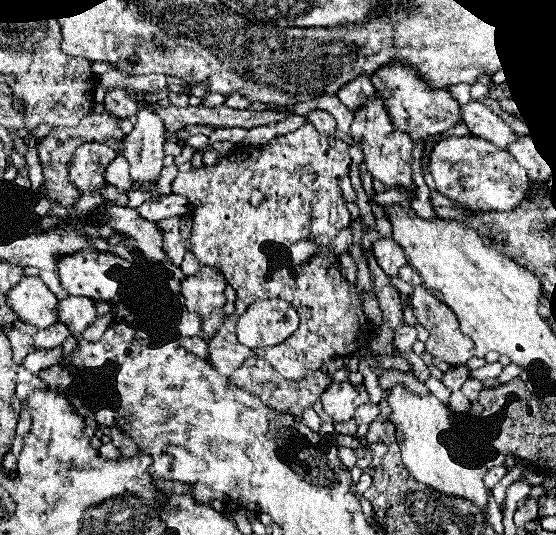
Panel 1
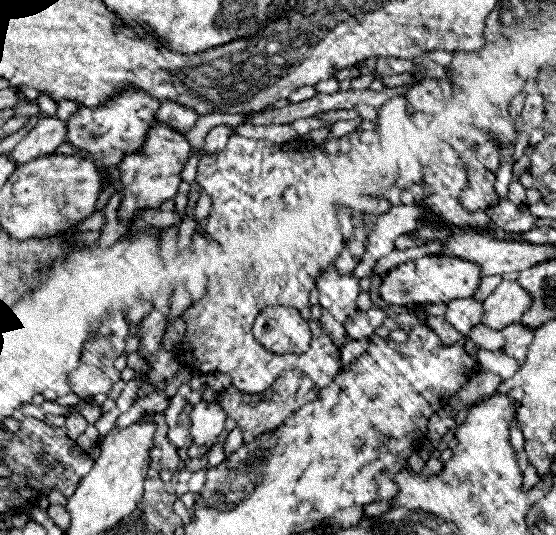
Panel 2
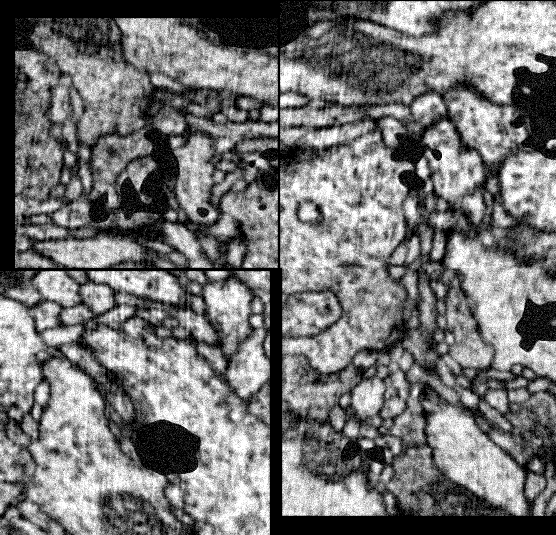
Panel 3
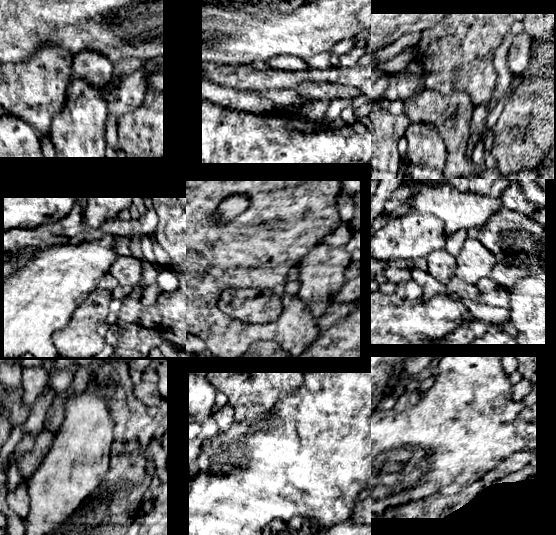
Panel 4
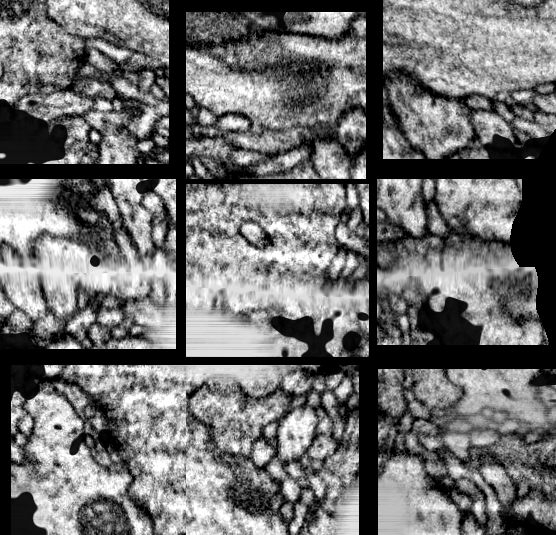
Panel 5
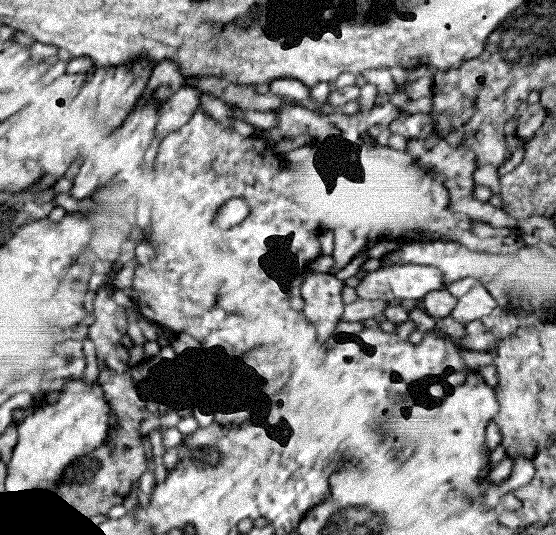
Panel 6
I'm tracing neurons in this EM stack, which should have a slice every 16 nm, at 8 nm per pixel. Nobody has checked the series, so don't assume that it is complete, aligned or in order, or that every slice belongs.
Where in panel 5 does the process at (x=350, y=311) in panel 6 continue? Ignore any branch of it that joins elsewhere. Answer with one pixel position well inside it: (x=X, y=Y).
(x=143, y=313)

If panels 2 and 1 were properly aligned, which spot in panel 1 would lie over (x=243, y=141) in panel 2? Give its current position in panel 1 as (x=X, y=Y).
(x=299, y=132)

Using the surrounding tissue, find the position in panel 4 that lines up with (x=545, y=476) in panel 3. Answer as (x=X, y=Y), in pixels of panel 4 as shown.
(x=7, y=492)

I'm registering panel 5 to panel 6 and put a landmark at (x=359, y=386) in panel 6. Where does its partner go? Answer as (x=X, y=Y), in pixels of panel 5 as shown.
(x=146, y=398)

